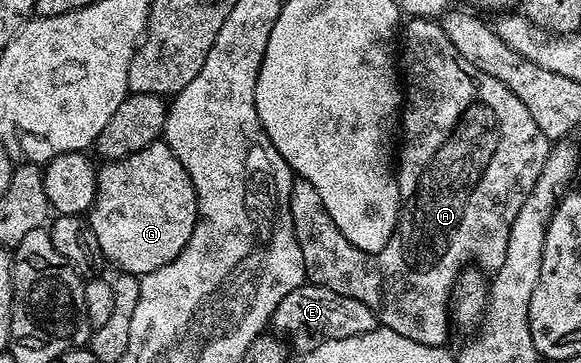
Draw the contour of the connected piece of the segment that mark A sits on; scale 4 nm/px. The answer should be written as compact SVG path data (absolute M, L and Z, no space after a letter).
M415 17L406 20L403 25L403 37L405 33L405 50L400 50L399 61L403 66L403 116L399 121L399 129L403 136L399 141L399 156L395 161L397 182L399 183L399 195L401 196L401 214L397 216L397 226L383 251L361 254L353 244L335 227L331 215L327 215L327 207L323 207L323 199L319 199L319 191L311 187L309 181L294 180L291 191L291 219L295 239L303 251L303 263L305 264L306 278L314 285L322 285L339 295L347 295L351 299L359 299L359 303L367 303L371 311L377 316L378 322L384 328L395 331L395 335L403 335L403 339L415 339L415 343L424 345L446 344L451 330L451 302L453 291L457 288L457 279L461 276L461 270L470 263L476 263L482 270L496 271L503 267L503 259L507 259L507 239L511 235L511 223L515 223L515 217L519 215L519 209L523 203L527 203L527 195L535 187L539 179L539 171L543 171L543 163L547 163L547 155L551 148L549 138L535 127L535 119L531 119L531 111L515 99L515 95L499 79L479 71L479 67L471 67L459 51L455 51L455 43L447 37L447 31L436 20L424 17Z

